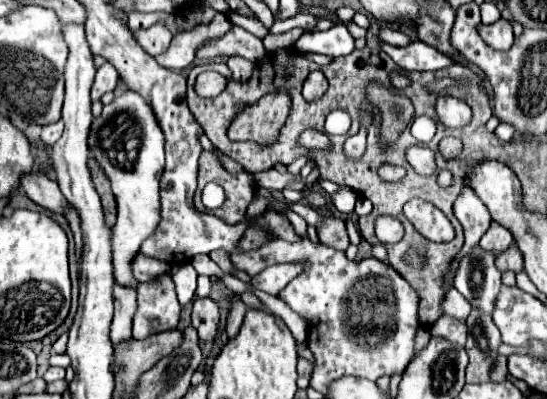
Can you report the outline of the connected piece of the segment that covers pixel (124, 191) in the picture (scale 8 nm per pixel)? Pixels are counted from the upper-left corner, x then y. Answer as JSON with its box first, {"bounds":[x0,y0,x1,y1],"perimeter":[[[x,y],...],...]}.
{"bounds":[88,90,164,288],"perimeter":[[[118,90],[114,100],[102,108],[100,118],[94,118],[88,146],[98,160],[100,168],[106,172],[112,192],[118,204],[118,218],[112,226],[112,256],[114,256],[114,276],[122,286],[136,288],[130,266],[140,250],[142,242],[154,234],[160,222],[160,176],[164,172],[164,132],[158,128],[158,118],[154,110],[138,92]]]}

